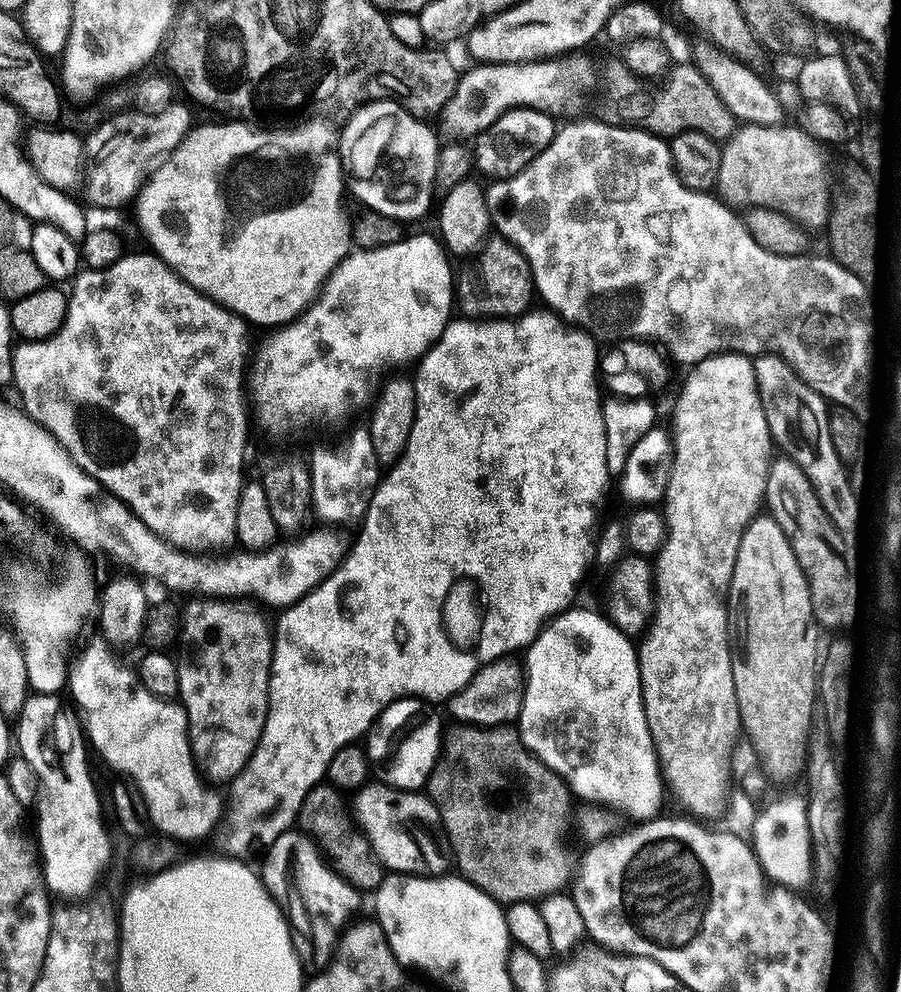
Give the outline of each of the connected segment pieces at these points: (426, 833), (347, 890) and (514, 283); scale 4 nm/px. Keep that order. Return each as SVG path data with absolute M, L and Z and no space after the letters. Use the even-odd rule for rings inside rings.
M369 782L355 793L356 801L351 801L350 808L354 819L370 842L372 853L380 860L389 873L401 876L442 876L445 875L446 856L436 845L438 840L438 817L436 807L423 791L407 792L401 788L391 788L388 784Z
M300 830L283 832L273 844L268 845L263 856L263 884L268 895L279 902L286 913L293 931L292 945L296 947L301 965L308 966L312 956L324 956L327 952L329 955L333 951L338 928L336 932L335 926L328 920L347 914L348 899L354 895L352 885L335 872L317 848L315 840Z
M489 239L483 245L478 256L480 261L473 268L466 269L461 276L459 273L458 279L455 281L454 304L461 317L474 320L502 320L522 316L529 311L528 298L529 296L531 298L532 292L529 277L526 275L526 265L523 259L503 239L495 239Z

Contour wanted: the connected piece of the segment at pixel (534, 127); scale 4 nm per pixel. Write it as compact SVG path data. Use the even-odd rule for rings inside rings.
M512 108L504 112L486 130L474 138L471 155L474 157L474 168L485 172L488 178L503 178L520 172L540 151L554 138L557 121L547 113L533 108Z

